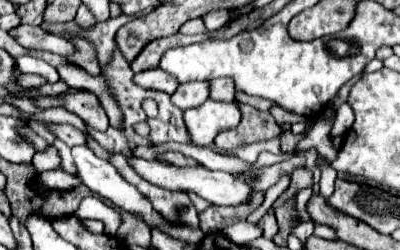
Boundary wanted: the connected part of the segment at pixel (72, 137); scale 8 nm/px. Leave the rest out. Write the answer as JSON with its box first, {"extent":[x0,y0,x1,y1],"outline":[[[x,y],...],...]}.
{"extent":[53,124,87,146],"outline":[[[57,124],[57,126],[53,126],[53,132],[57,134],[59,140],[63,140],[63,142],[69,144],[69,146],[87,144],[87,136],[85,136],[85,132],[77,130],[77,128],[69,126],[69,124]]]}

